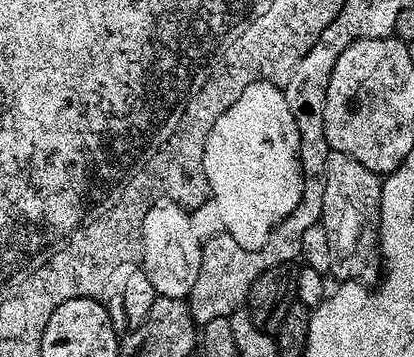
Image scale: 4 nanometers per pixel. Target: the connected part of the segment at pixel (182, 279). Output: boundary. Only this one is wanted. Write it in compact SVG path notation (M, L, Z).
M163 201L153 205L142 220L142 264L148 279L152 279L152 287L159 297L189 298L192 283L196 283L196 275L200 275L200 259L202 258L202 241L192 231L190 213L181 205L171 201Z

